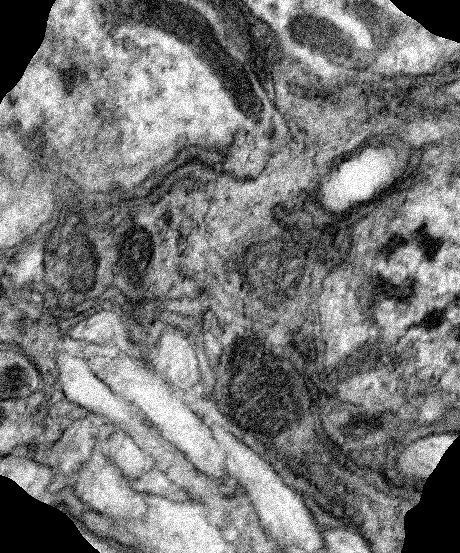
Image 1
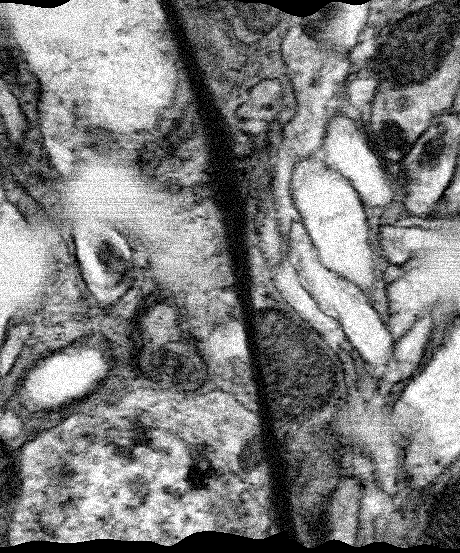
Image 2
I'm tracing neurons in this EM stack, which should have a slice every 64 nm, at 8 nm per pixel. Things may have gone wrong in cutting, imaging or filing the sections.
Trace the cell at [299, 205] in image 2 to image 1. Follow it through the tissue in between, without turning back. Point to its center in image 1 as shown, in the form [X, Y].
[181, 426]

